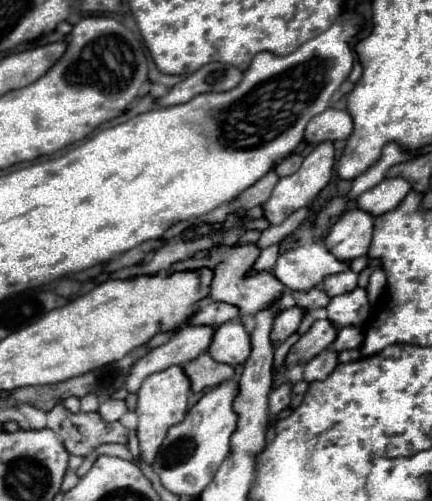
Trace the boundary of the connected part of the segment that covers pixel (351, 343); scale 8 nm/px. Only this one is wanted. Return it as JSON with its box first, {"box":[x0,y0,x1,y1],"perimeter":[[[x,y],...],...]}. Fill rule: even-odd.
{"box":[333,327,363,351],"perimeter":[[[343,327],[337,331],[337,337],[333,341],[333,349],[345,351],[345,349],[359,349],[363,343],[363,331],[359,327]]]}

